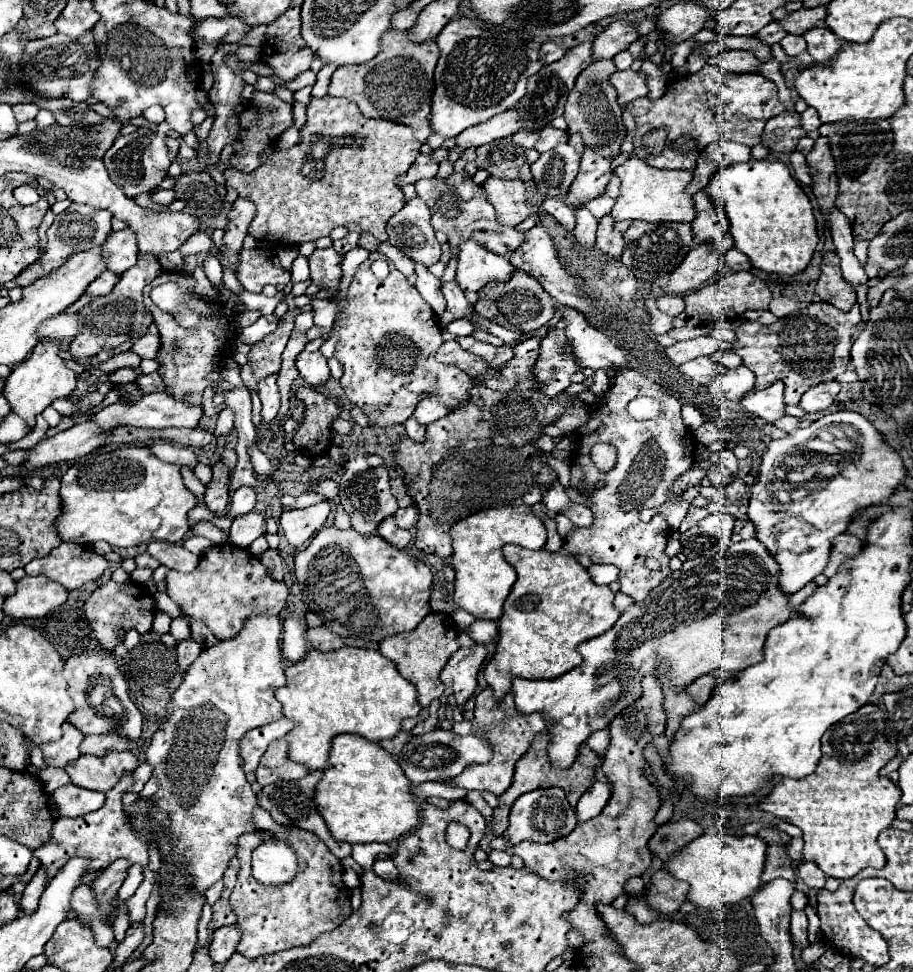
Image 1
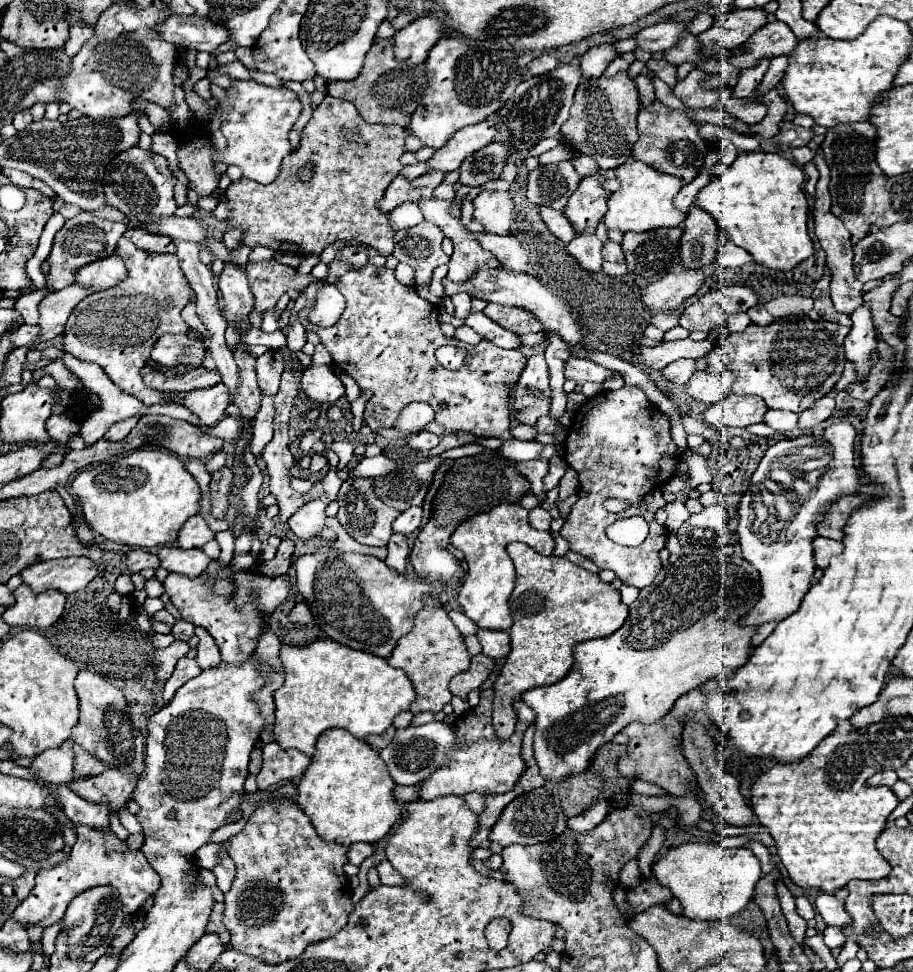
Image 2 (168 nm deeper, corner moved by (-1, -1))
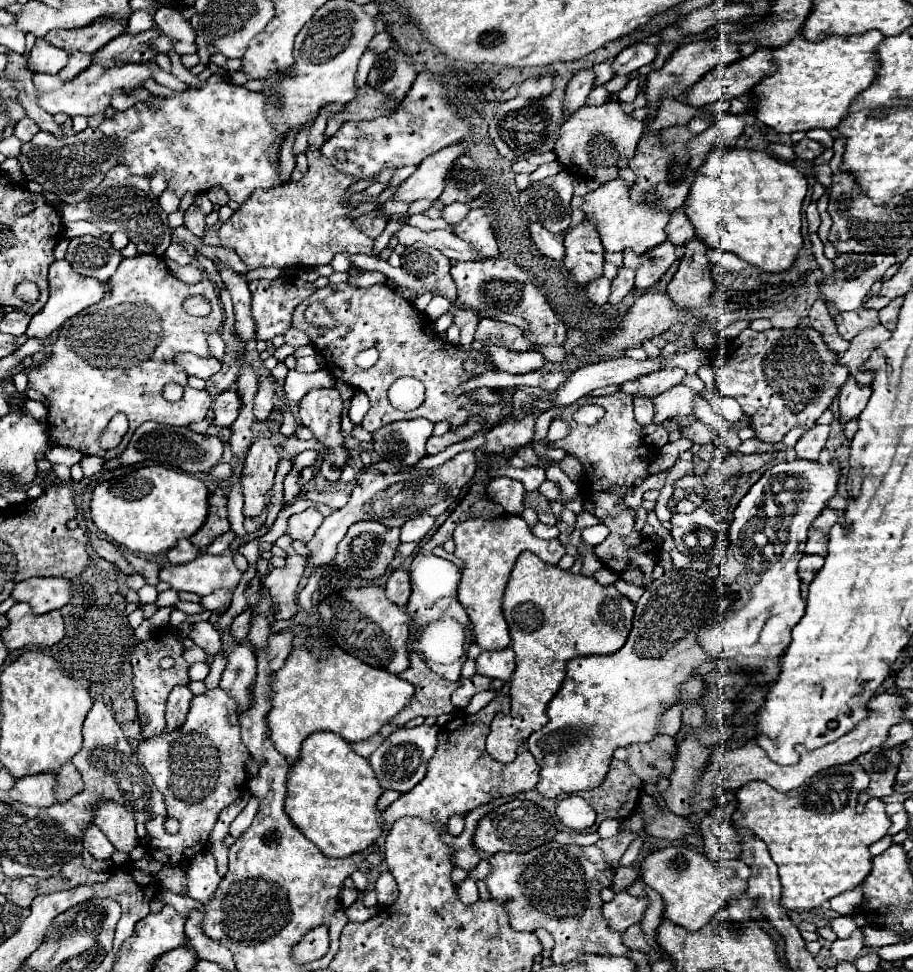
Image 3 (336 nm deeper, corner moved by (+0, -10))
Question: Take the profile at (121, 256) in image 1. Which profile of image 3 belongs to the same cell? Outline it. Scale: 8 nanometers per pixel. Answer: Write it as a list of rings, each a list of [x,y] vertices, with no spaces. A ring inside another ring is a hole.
[[[64,259],[54,261],[50,265],[48,285],[50,285],[50,299],[44,305],[44,309],[38,311],[32,317],[32,321],[28,325],[28,331],[26,331],[28,337],[46,337],[46,335],[50,335],[52,331],[60,329],[66,319],[70,319],[70,317],[78,315],[80,311],[84,311],[86,307],[102,301],[102,295],[104,295],[104,283],[100,283],[98,279],[90,279],[90,277],[84,277],[84,275],[79,275],[76,271],[72,271],[70,263],[66,263]]]

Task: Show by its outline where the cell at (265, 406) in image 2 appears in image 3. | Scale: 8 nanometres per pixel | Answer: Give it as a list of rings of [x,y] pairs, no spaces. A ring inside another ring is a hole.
[[[258,435],[246,453],[242,491],[244,491],[244,517],[258,517],[264,509],[264,493],[272,489],[276,465],[280,455],[270,437]]]

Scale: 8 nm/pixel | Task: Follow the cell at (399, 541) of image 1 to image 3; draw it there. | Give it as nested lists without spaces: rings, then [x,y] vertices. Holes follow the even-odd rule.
[[[396,569],[390,573],[390,577],[386,579],[386,597],[390,601],[394,601],[396,605],[406,605],[408,603],[408,595],[410,595],[410,575],[408,571]]]

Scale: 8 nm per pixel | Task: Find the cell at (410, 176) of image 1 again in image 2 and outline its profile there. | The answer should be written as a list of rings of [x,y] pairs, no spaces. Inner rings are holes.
[[[397,176],[385,190],[377,208],[383,210],[383,214],[391,214],[391,210],[401,206],[403,202],[419,202],[427,198],[433,198],[433,188],[411,188],[411,182],[407,178]]]

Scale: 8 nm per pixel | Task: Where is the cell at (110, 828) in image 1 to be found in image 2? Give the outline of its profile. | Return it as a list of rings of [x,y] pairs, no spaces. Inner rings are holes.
[[[79,826],[77,828],[77,842],[71,850],[71,856],[67,862],[57,864],[49,870],[41,870],[37,874],[37,884],[33,888],[33,892],[29,894],[29,898],[25,898],[17,910],[13,912],[13,920],[19,922],[23,928],[31,928],[31,926],[41,926],[47,928],[55,922],[59,922],[65,916],[65,910],[69,906],[69,902],[95,886],[105,886],[111,884],[113,888],[119,890],[121,902],[123,902],[123,912],[125,912],[125,922],[121,926],[121,930],[117,930],[115,938],[113,938],[113,950],[109,952],[113,954],[121,954],[123,948],[135,938],[135,930],[129,928],[129,920],[133,918],[133,914],[139,910],[139,906],[159,890],[161,886],[161,878],[159,874],[149,866],[145,854],[141,850],[133,852],[127,848],[125,842],[121,842],[111,830],[93,830],[87,826]]]

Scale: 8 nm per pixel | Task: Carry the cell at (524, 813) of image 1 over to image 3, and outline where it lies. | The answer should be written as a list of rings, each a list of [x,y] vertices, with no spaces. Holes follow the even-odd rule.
[[[512,799],[504,805],[500,805],[496,811],[482,817],[482,821],[478,823],[478,829],[474,833],[474,845],[488,855],[494,855],[494,853],[500,853],[500,851],[526,853],[526,851],[532,851],[540,845],[554,841],[556,833],[558,833],[556,823],[554,823],[554,819],[550,817],[548,811],[544,811],[542,807],[538,807],[532,801]]]

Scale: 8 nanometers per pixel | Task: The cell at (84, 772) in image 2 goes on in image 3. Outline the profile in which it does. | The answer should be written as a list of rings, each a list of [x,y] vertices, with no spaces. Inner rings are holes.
[[[64,763],[56,777],[58,777],[58,783],[56,783],[56,789],[54,789],[56,791],[56,801],[66,801],[74,793],[80,793],[80,789],[84,787],[80,771],[72,763]]]

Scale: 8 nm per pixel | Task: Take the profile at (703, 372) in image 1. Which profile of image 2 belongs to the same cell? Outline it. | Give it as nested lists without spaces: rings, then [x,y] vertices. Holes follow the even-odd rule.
[[[675,360],[661,370],[663,378],[667,378],[669,382],[675,382],[675,384],[685,384],[693,372],[695,372],[695,362],[691,362],[691,360]]]

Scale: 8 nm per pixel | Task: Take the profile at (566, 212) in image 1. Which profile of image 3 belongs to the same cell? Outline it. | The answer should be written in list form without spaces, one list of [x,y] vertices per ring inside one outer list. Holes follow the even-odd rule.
[[[538,235],[536,247],[542,251],[542,255],[550,259],[562,259],[566,253],[564,239],[560,235]]]

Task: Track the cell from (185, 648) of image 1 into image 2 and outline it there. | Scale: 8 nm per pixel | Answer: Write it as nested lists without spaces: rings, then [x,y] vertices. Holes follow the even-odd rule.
[[[187,656],[181,658],[181,660],[177,662],[177,666],[175,666],[173,676],[167,680],[167,684],[165,684],[165,688],[163,688],[163,700],[165,700],[165,704],[169,704],[171,698],[175,696],[175,692],[177,692],[185,682],[189,682],[191,678],[195,678],[199,672],[201,672],[201,668],[197,666],[197,662],[195,662],[193,658],[187,658]]]

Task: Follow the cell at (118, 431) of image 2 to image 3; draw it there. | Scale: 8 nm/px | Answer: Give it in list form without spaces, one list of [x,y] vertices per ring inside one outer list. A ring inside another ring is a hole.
[[[134,255],[124,257],[106,285],[106,295],[100,303],[88,307],[86,311],[74,315],[74,319],[68,319],[60,331],[58,339],[52,345],[52,355],[40,363],[40,367],[30,369],[28,373],[28,387],[42,391],[44,397],[50,399],[48,407],[48,427],[50,427],[50,441],[52,445],[62,447],[74,447],[82,451],[84,455],[100,455],[104,459],[118,457],[124,447],[128,445],[132,433],[144,423],[144,421],[156,421],[166,425],[190,425],[192,421],[200,421],[206,417],[212,397],[208,391],[198,391],[188,387],[186,379],[188,375],[172,363],[174,355],[180,351],[190,351],[198,357],[210,357],[208,343],[206,343],[206,331],[218,329],[222,323],[222,305],[218,291],[210,279],[204,279],[196,285],[186,285],[180,279],[176,279],[162,257],[156,255]],[[192,295],[204,295],[212,311],[206,317],[192,317],[184,311],[182,303],[184,299]],[[168,383],[178,383],[184,387],[184,395],[180,401],[170,403],[162,397],[162,389]],[[124,413],[128,415],[130,429],[122,437],[120,445],[114,449],[102,449],[100,437],[102,431],[106,431],[106,423],[116,415]]]

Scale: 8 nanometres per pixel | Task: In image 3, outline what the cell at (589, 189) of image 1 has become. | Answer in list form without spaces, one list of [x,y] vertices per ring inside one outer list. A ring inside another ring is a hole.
[[[584,219],[564,235],[566,257],[564,265],[570,269],[578,285],[588,285],[592,279],[602,275],[604,247],[598,239],[598,231],[592,219]]]

